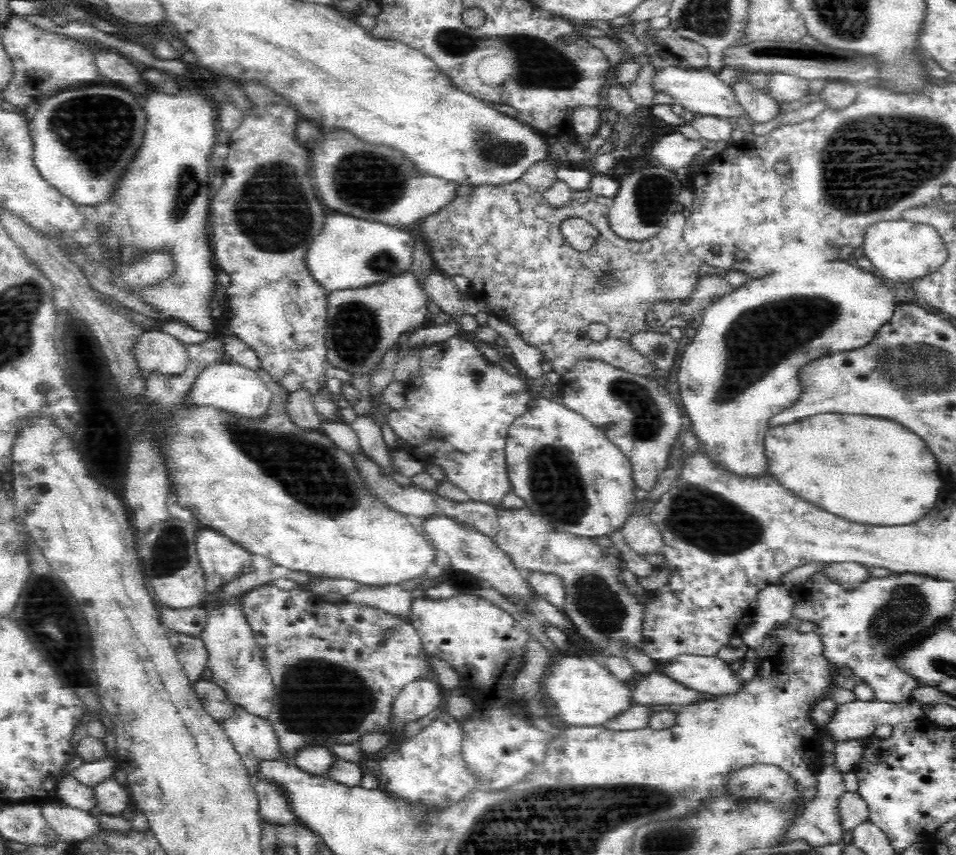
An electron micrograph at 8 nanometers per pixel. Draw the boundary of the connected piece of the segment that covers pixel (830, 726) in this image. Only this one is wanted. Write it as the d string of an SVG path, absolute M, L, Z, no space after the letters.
M851 701L844 704L836 704L836 708L832 710L830 720L824 726L818 728L818 739L830 738L836 743L847 743L872 735L878 724L900 724L902 722L913 721L916 724L923 722L923 714L920 706L914 702L902 703L895 705L892 703L883 703L874 701Z

